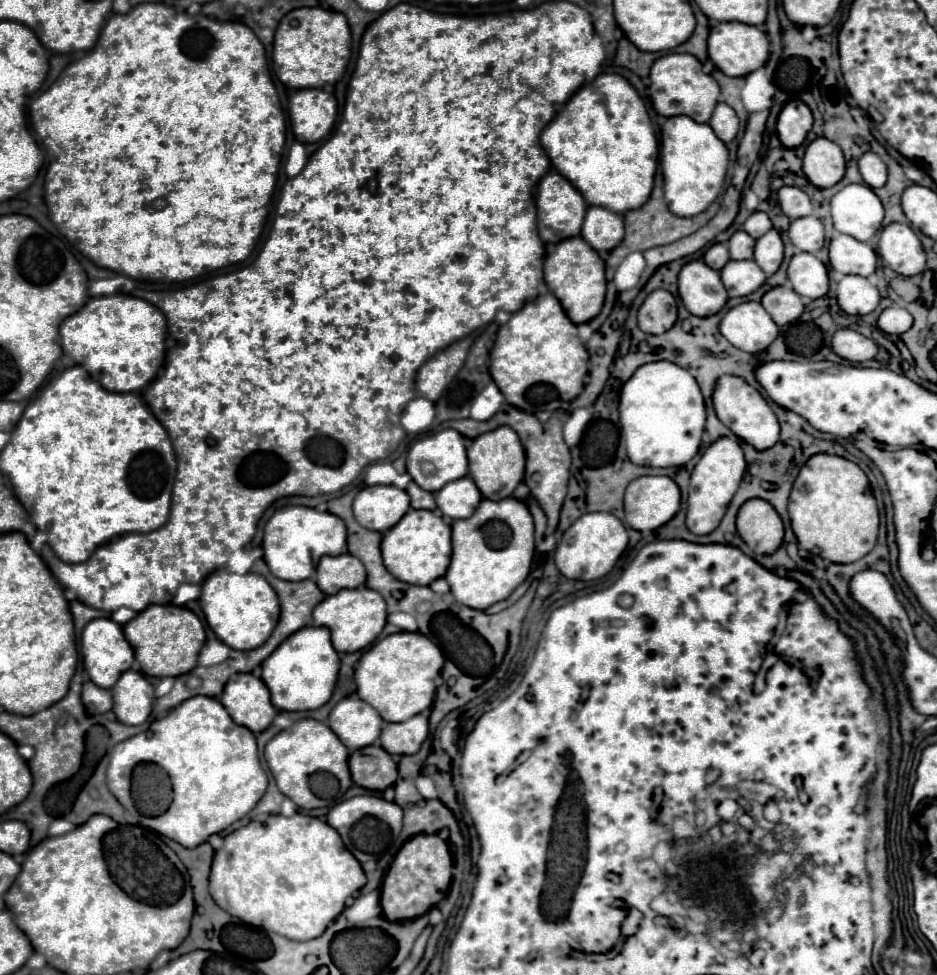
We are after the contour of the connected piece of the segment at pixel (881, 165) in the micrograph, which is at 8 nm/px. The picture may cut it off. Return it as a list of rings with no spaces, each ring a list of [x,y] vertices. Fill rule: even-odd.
[[[865,152],[859,158],[859,172],[871,188],[881,188],[887,182],[887,166],[875,152]]]

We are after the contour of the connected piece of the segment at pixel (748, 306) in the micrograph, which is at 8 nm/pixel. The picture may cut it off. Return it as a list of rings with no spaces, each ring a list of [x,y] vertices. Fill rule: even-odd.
[[[743,302],[723,316],[719,332],[735,348],[759,354],[769,348],[769,344],[777,338],[779,330],[759,302]]]

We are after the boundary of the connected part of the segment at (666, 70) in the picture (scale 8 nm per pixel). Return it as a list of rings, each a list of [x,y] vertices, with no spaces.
[[[665,54],[653,62],[651,74],[649,74],[651,86],[651,100],[653,108],[661,116],[679,116],[685,114],[693,118],[695,122],[709,122],[717,102],[719,102],[719,84],[713,80],[713,76],[705,74],[701,70],[701,62],[691,54]]]

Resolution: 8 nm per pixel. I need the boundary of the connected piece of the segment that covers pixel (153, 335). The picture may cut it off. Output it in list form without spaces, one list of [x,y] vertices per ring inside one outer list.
[[[113,294],[89,298],[77,314],[65,318],[59,332],[65,356],[81,364],[91,378],[111,392],[143,390],[163,364],[165,316],[157,306],[135,296]]]

